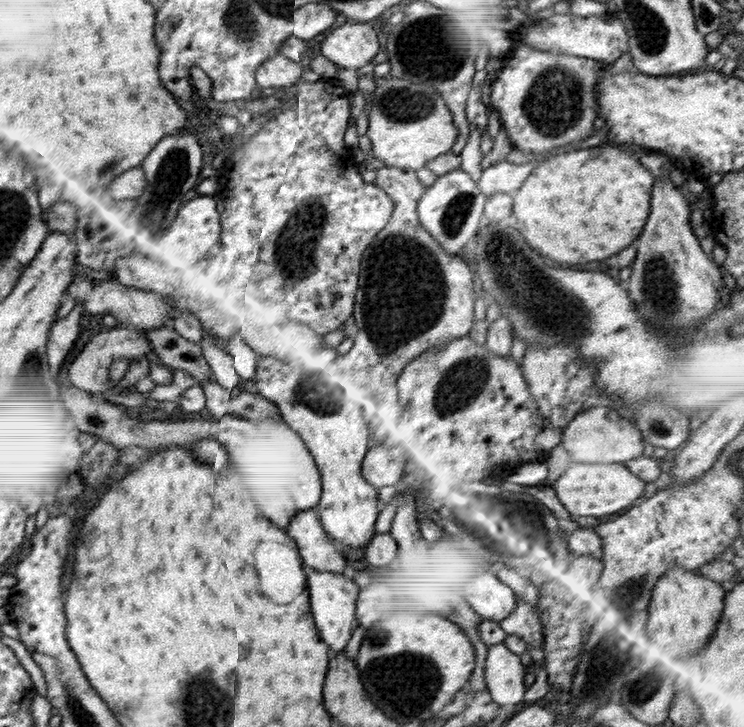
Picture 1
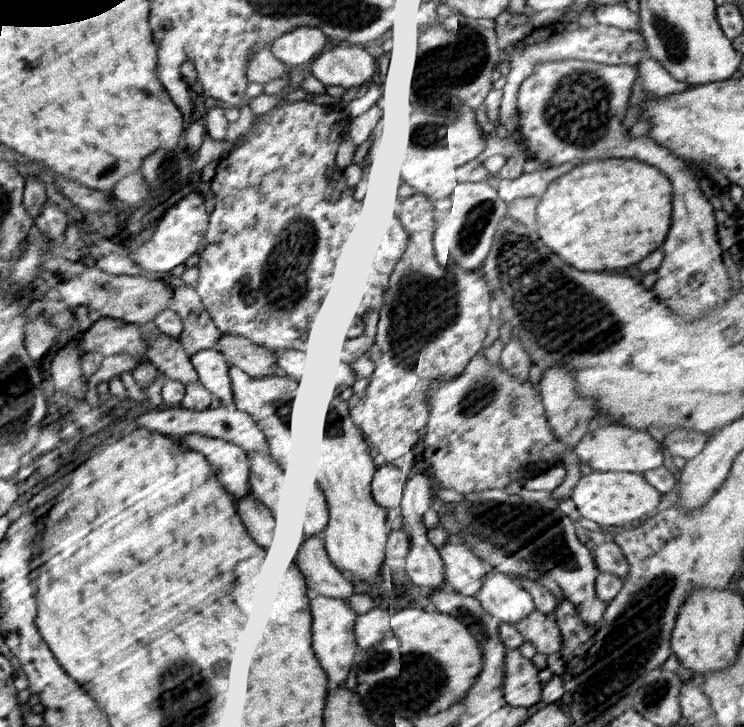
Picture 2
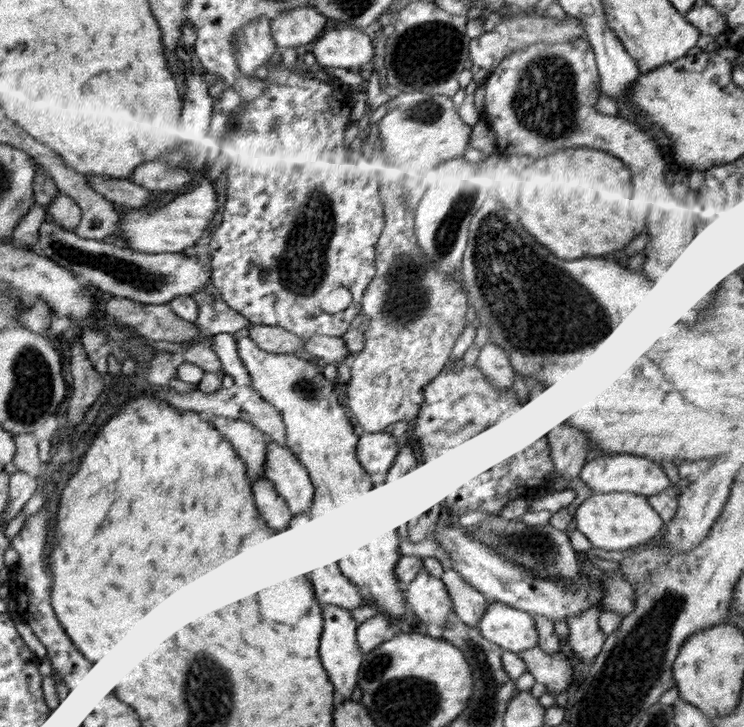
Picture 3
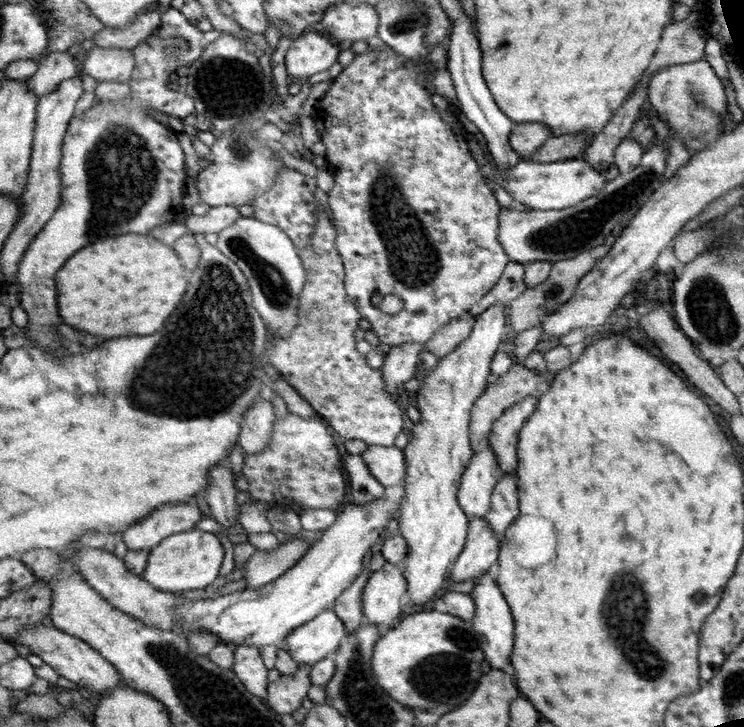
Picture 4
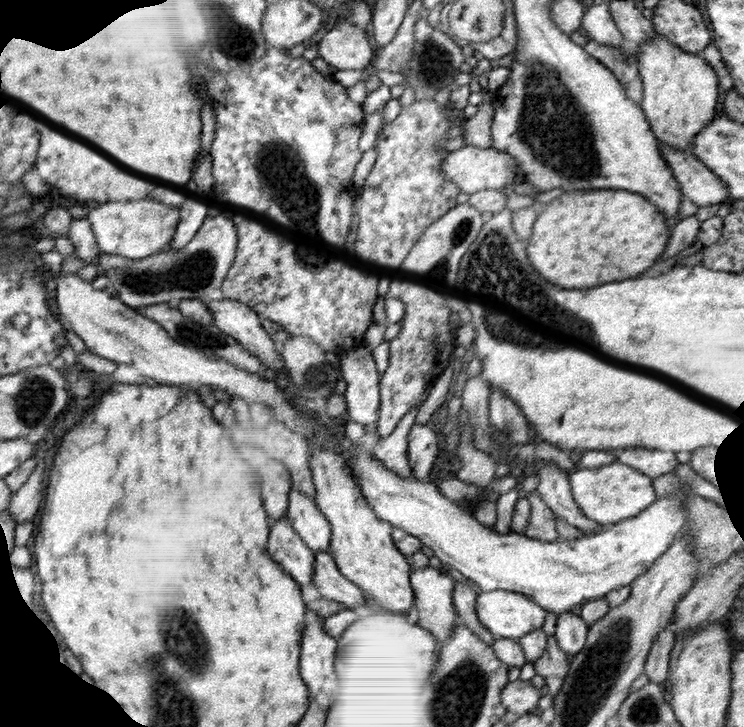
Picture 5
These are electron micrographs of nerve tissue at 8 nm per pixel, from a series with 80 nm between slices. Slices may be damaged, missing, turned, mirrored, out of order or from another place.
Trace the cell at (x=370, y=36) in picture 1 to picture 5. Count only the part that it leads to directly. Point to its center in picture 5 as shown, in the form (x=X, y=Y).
(x=347, y=47)

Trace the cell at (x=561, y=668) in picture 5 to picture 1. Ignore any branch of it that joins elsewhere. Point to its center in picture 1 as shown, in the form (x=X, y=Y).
(x=525, y=622)

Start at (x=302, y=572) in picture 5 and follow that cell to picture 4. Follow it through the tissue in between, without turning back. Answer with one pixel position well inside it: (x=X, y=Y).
(x=503, y=512)

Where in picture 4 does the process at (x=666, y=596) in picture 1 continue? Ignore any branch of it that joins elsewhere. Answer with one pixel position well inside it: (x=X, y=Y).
(x=135, y=726)

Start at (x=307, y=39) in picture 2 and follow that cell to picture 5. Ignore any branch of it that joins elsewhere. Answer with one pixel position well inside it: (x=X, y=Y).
(x=287, y=23)

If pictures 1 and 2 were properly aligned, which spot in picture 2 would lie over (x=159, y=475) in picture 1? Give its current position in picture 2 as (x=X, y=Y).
(x=135, y=465)

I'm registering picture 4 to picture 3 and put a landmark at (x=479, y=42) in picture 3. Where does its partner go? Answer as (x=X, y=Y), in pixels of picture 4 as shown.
(x=174, y=96)

